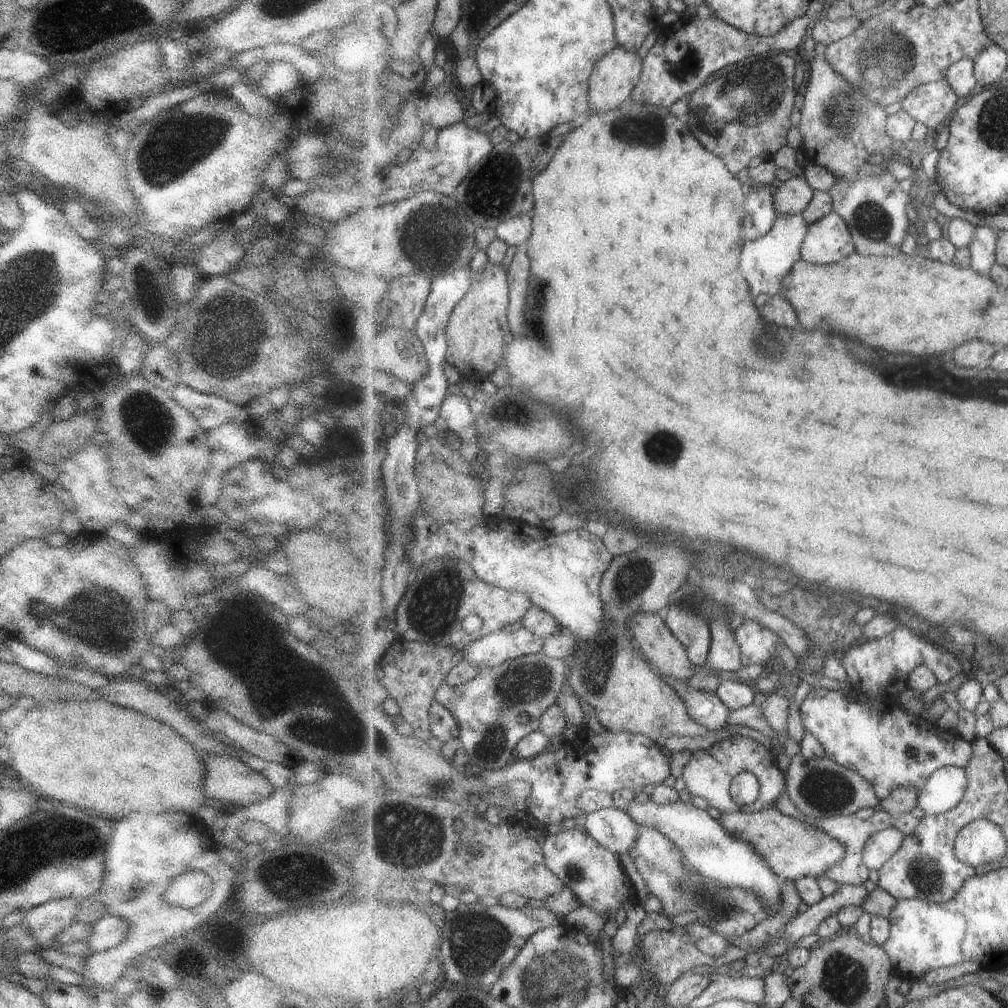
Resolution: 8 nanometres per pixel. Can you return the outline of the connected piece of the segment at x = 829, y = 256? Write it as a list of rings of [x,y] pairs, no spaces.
[[[834,210],[810,225],[802,244],[802,259],[813,264],[826,265],[838,263],[855,251],[854,236],[847,221]]]

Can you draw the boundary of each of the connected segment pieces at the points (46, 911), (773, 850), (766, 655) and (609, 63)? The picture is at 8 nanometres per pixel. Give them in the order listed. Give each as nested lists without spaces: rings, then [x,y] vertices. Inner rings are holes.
[[[75,897],[53,899],[30,908],[23,922],[35,937],[38,948],[55,945],[54,938],[74,920],[78,901]]]
[[[775,807],[755,812],[720,812],[717,820],[731,836],[750,844],[756,853],[762,855],[784,882],[794,882],[810,876],[819,878],[846,855],[846,848],[842,842],[831,838],[819,827],[814,827],[800,818],[783,814]]]
[[[746,620],[736,630],[737,642],[742,652],[742,663],[746,665],[758,664],[763,668],[775,656],[777,644],[782,638],[770,628],[764,627],[754,620]]]
[[[617,45],[594,68],[590,76],[590,112],[607,112],[631,98],[642,79],[644,56]]]

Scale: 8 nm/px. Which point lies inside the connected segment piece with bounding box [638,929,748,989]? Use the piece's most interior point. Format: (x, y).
(671, 956)

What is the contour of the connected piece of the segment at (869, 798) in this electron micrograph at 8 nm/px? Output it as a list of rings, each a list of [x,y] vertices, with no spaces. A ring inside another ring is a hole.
[[[802,754],[791,758],[785,773],[786,792],[799,807],[799,812],[808,817],[824,819],[839,815],[854,815],[855,812],[880,804],[875,787],[861,776],[843,765],[837,764],[831,757],[807,760]]]

